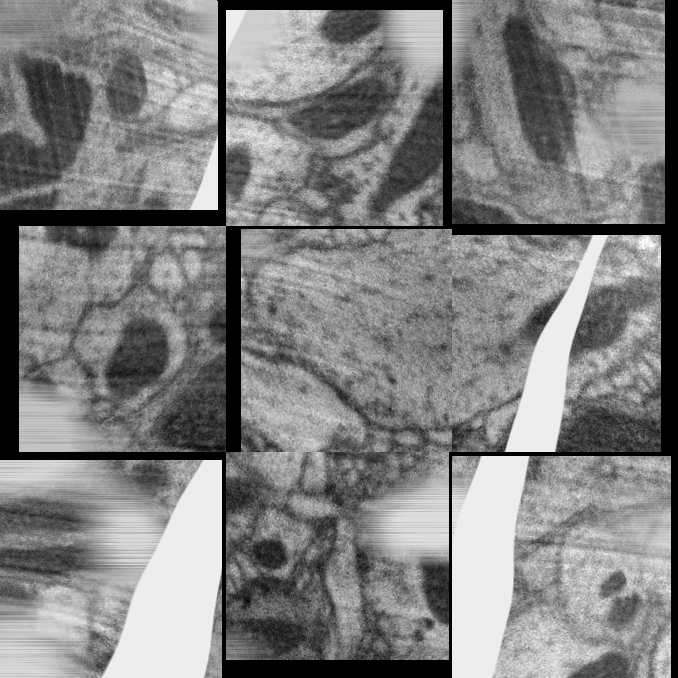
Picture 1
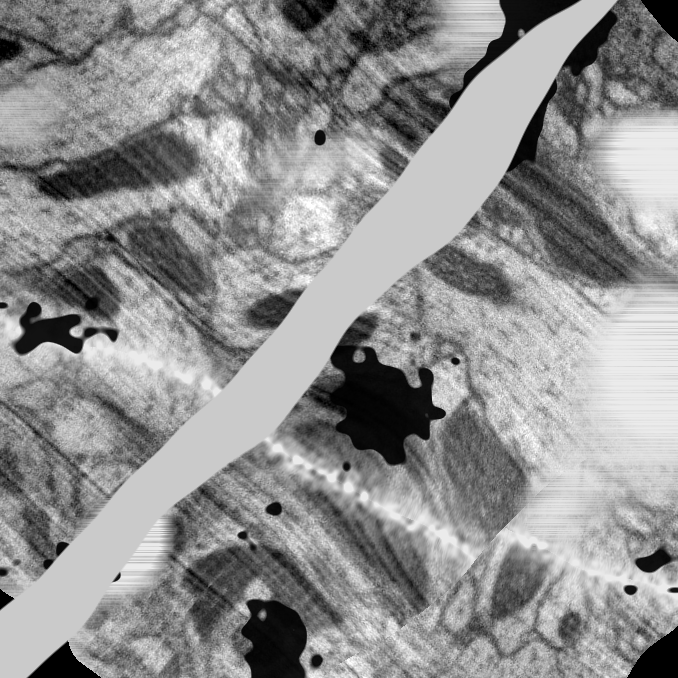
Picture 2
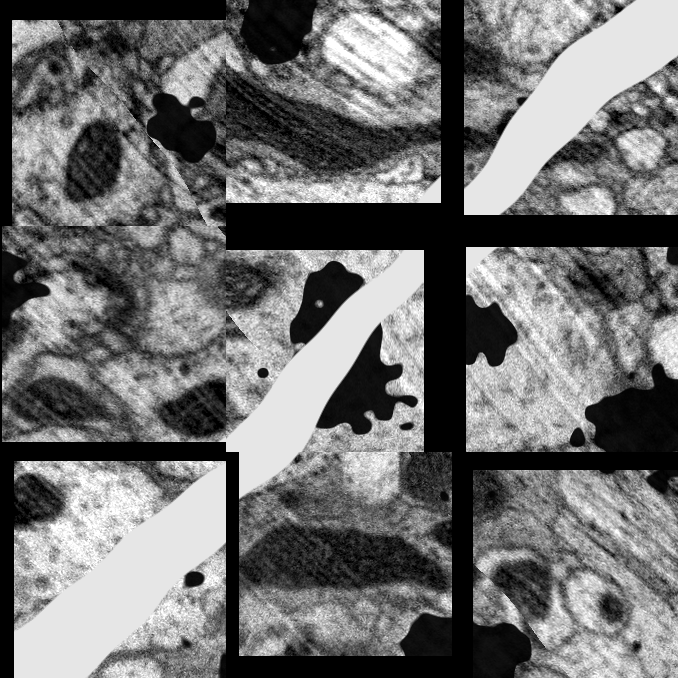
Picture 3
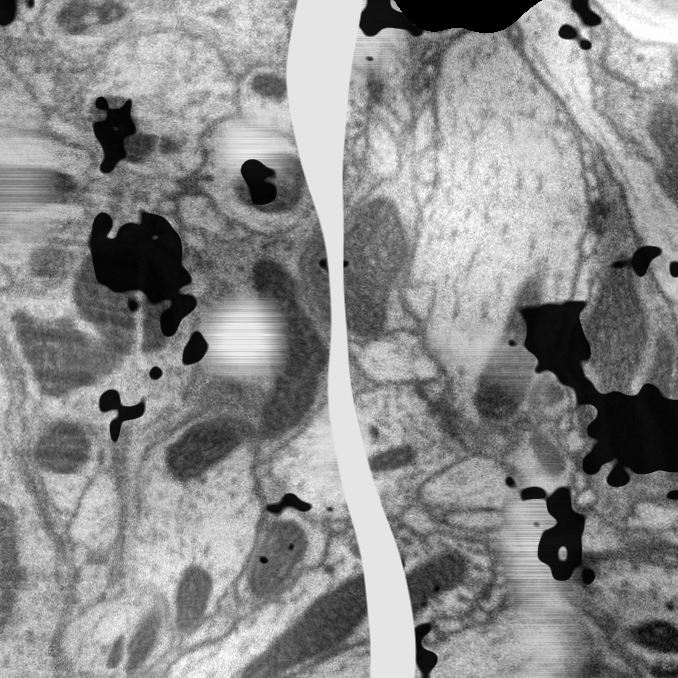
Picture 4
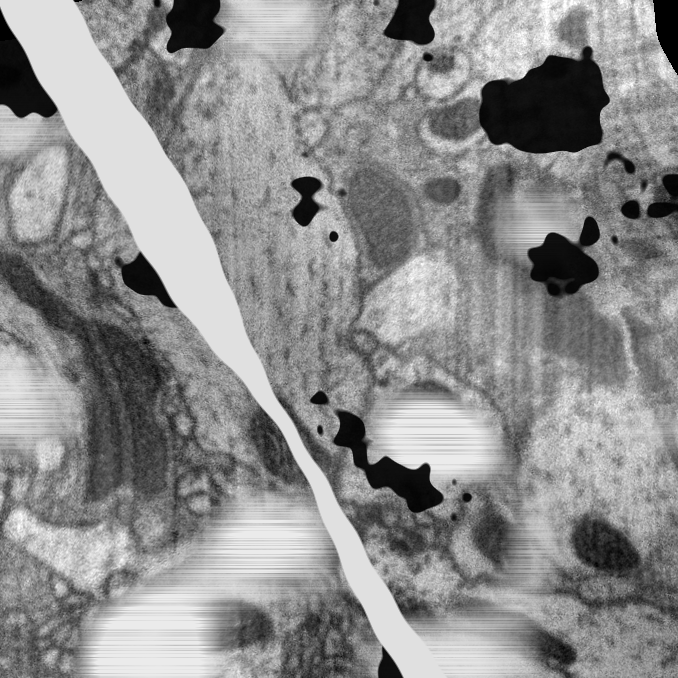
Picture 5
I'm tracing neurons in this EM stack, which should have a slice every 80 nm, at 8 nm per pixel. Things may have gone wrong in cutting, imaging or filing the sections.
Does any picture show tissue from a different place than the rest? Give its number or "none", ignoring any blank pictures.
none

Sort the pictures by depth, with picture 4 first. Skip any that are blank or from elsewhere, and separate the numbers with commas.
4, 1, 2, 3, 5

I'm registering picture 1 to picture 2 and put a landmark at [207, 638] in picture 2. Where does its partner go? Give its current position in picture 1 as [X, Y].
[23, 64]

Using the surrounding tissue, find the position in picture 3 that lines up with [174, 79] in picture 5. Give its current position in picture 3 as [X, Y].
[604, 309]

